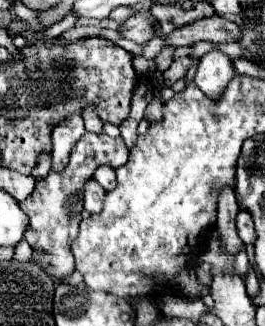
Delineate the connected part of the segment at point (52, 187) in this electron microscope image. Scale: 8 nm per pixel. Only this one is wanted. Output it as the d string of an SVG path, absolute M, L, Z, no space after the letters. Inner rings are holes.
M84 133L84 137L74 145L68 167L60 173L50 171L50 175L46 179L36 181L36 189L32 191L32 195L20 203L22 211L30 219L30 227L26 229L24 239L30 243L32 249L40 249L46 255L46 257L40 257L38 261L32 261L32 263L40 265L52 279L62 283L64 279L68 279L74 273L74 257L70 251L70 243L78 237L78 225L82 221L80 213L84 209L80 191L82 191L86 179L94 177L94 171L100 165L118 169L126 161L128 161L128 149L126 149L122 137L112 139L108 135Z

